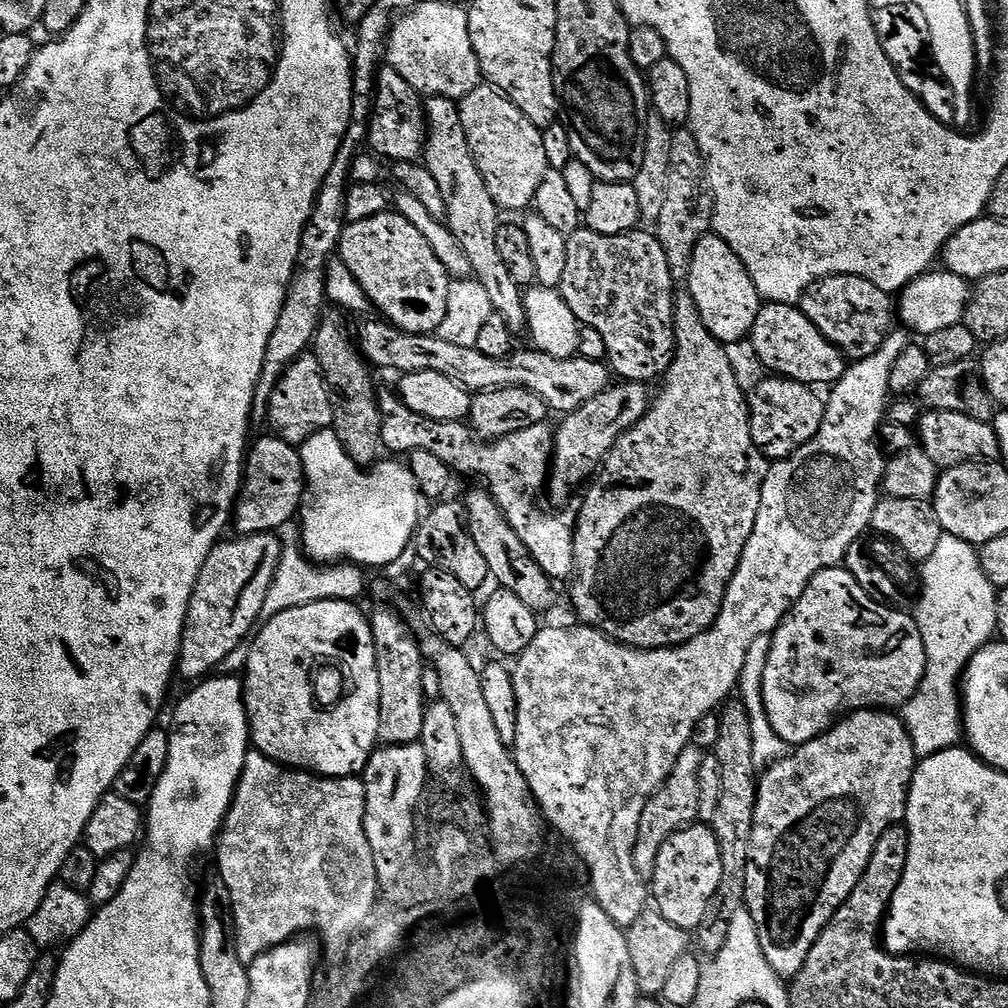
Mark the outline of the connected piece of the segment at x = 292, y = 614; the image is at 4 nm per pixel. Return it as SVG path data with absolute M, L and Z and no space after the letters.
M327 600L314 602L310 606L298 606L294 610L282 610L278 618L270 618L259 629L257 638L250 651L249 662L242 676L244 686L244 709L248 711L248 730L255 751L269 756L289 768L307 770L321 776L354 776L363 773L366 762L378 747L378 670L376 669L376 651L372 626L367 615L356 609L357 605L350 600Z

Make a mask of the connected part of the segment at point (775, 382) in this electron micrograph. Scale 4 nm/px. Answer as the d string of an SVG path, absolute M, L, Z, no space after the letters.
M775 374L769 375L767 378L769 380L762 381L753 392L747 393L748 417L750 418L750 434L754 438L754 446L758 446L758 450L768 461L775 462L793 456L799 448L806 446L806 442L810 442L814 438L814 434L818 434L824 417L825 401L822 396L816 393L819 391L815 387L797 380L786 380Z

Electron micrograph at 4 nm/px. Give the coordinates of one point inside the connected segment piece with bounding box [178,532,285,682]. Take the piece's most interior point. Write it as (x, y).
(226, 604)

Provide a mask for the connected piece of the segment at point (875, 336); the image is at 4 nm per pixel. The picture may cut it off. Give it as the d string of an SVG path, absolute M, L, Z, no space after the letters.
M827 276L816 280L804 291L798 307L835 348L853 361L874 354L894 328L893 297L861 276Z

